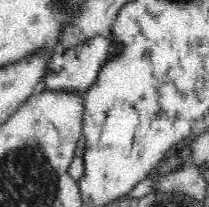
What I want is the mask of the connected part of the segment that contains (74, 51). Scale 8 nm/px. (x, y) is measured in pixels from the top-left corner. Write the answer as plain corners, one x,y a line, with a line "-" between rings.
110,30
109,33
94,34
93,37
84,38
78,45
71,46
64,53
59,50
54,51
50,54
46,72
42,74
45,90
58,90
71,95
84,95
88,88
96,84
103,66
109,60
115,59
123,50
124,46
120,45
120,41
115,40

